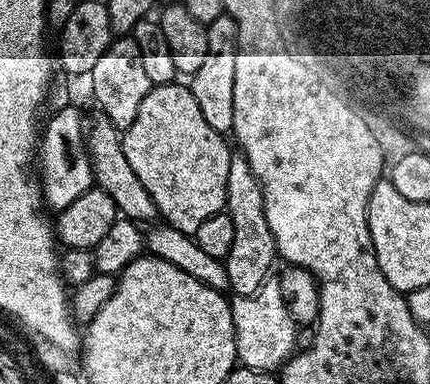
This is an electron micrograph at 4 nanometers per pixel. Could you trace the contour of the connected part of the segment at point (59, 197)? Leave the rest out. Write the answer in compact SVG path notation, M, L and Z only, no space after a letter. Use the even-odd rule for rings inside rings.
M75 106L59 109L43 124L43 135L39 140L39 180L43 185L45 203L54 213L62 212L79 194L94 187L93 167L89 161L87 147L87 120Z

